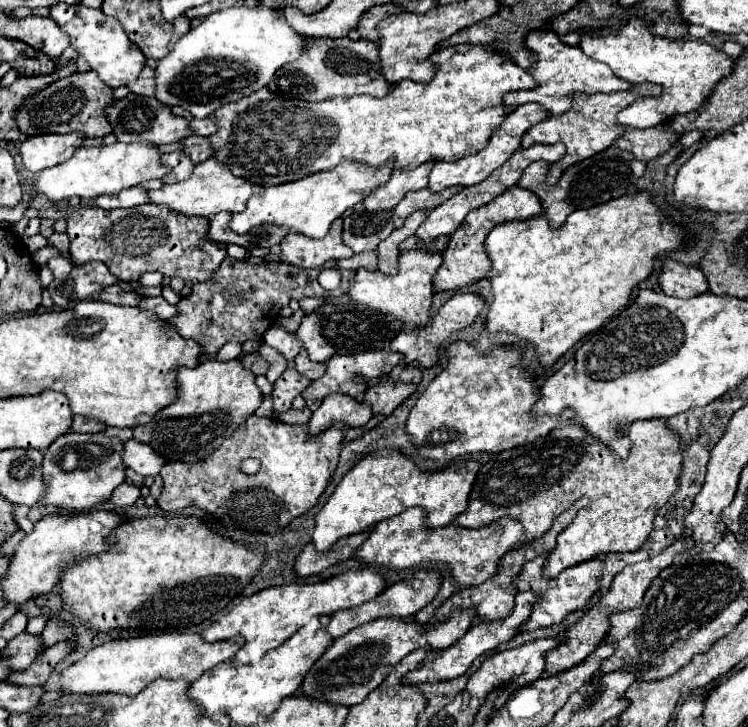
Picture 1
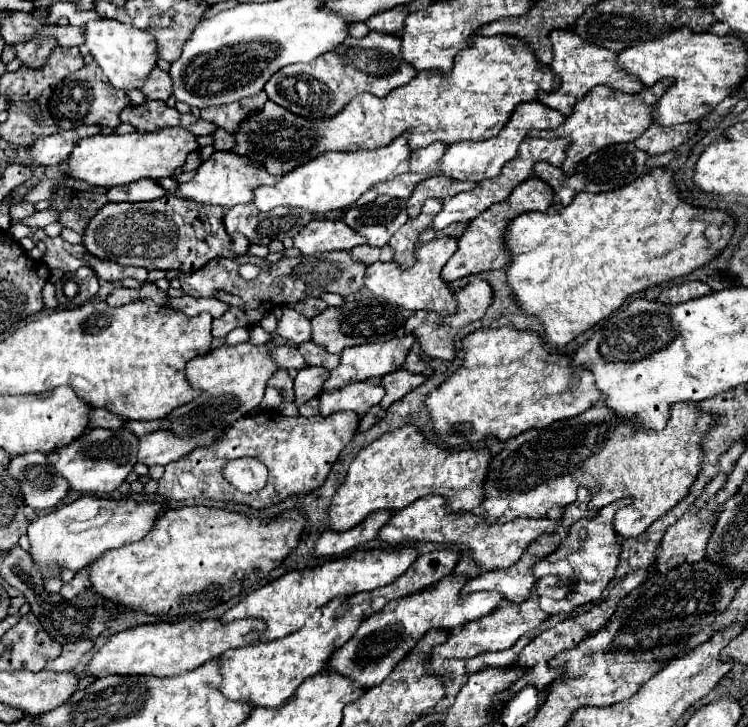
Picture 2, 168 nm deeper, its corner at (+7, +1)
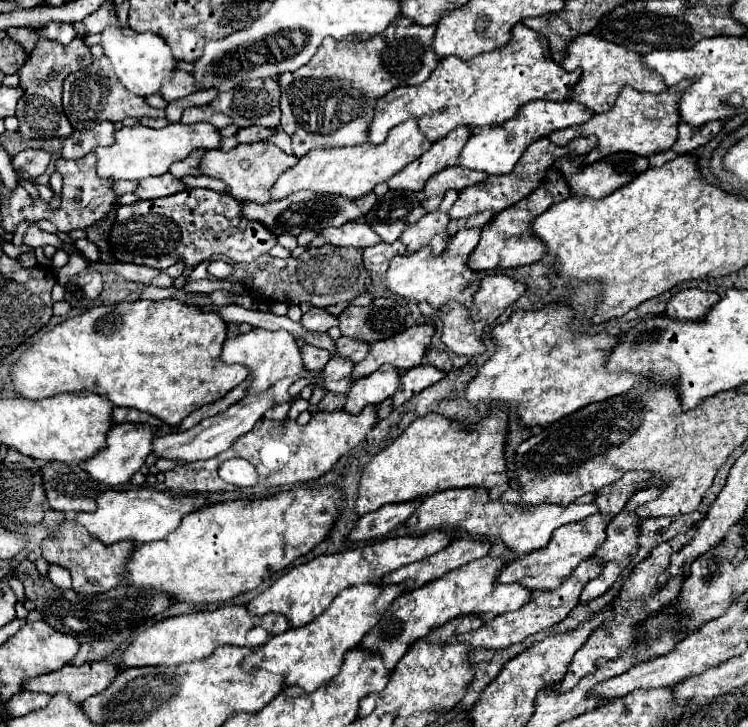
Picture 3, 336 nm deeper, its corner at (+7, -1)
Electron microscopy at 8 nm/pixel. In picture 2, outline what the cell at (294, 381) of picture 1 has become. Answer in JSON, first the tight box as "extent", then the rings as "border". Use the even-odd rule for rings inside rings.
{"extent":[294,367,328,405],"border":[[[304,367],[298,371],[294,379],[294,393],[296,393],[296,405],[306,403],[308,399],[322,393],[320,383],[328,379],[328,371],[320,367]]]}

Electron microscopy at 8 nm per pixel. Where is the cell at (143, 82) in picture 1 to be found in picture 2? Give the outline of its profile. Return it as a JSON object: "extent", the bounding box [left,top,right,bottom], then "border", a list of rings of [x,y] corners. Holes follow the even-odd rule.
{"extent":[140,67,172,101],"border":[[[154,67],[152,73],[142,81],[140,91],[146,95],[146,99],[166,101],[172,95],[172,81],[166,71],[162,71],[160,67]]]}

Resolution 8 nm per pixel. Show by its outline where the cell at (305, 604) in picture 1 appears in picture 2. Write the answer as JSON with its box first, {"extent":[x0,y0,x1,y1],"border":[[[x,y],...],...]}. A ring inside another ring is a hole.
{"extent":[220,549,416,643],"border":[[[402,549],[402,551],[356,551],[350,557],[326,561],[324,565],[318,565],[314,569],[304,571],[288,571],[286,575],[278,577],[276,581],[260,587],[258,591],[252,591],[246,595],[238,605],[234,605],[230,611],[226,611],[220,621],[234,621],[240,617],[252,617],[260,619],[266,629],[260,635],[260,643],[282,639],[294,631],[298,631],[304,621],[322,605],[336,597],[350,597],[362,591],[372,591],[384,585],[390,585],[394,579],[398,579],[416,559],[414,549]]]}

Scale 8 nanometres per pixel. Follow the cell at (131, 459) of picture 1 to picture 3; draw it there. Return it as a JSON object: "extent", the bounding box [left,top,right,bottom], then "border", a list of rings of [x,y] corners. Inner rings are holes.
{"extent":[154,375,304,461],"border":[[[296,375],[296,377],[284,377],[280,381],[276,381],[272,387],[268,387],[266,391],[258,393],[258,395],[246,395],[242,401],[234,403],[232,407],[228,407],[226,411],[208,417],[204,421],[200,421],[196,427],[188,429],[188,431],[180,431],[180,433],[170,433],[170,435],[162,435],[154,441],[154,453],[158,457],[164,459],[184,459],[184,461],[200,461],[200,459],[210,459],[216,457],[218,453],[226,451],[240,435],[248,433],[256,421],[260,421],[264,417],[264,413],[280,403],[288,403],[292,397],[288,393],[290,385],[296,383],[298,379],[302,379],[304,375]]]}

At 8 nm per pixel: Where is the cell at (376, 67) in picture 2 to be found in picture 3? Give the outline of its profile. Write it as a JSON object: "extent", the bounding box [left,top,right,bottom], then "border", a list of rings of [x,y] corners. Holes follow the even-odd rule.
{"extent":[280,17,440,157],"border":[[[398,17],[382,35],[370,39],[334,41],[326,37],[308,65],[280,75],[280,127],[292,137],[294,155],[302,157],[312,147],[322,145],[360,145],[368,141],[376,101],[396,87],[424,83],[440,63],[432,51],[434,35],[436,25],[424,27],[408,17]]]}

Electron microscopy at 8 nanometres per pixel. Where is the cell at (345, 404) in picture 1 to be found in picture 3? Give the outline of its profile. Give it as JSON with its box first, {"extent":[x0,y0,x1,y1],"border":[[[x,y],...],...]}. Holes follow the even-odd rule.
{"extent":[344,365,400,413],"border":[[[384,365],[372,375],[358,379],[348,397],[344,409],[348,413],[360,413],[366,405],[378,405],[384,399],[392,397],[400,385],[400,371],[392,365]]]}

